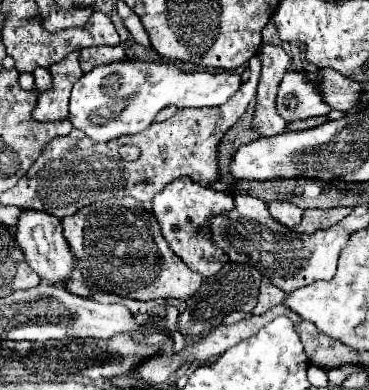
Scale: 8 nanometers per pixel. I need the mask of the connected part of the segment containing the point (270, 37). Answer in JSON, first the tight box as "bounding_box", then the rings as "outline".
{"bounding_box":[262,21,282,45],"outline":[[[268,21],[268,23],[266,23],[266,27],[262,29],[262,37],[264,37],[264,43],[276,43],[276,45],[282,45],[282,41],[280,41],[276,35],[278,35],[276,23],[274,23],[274,21]]]}

